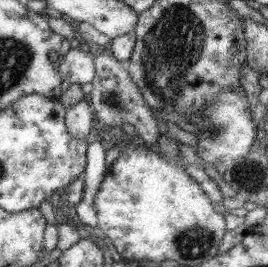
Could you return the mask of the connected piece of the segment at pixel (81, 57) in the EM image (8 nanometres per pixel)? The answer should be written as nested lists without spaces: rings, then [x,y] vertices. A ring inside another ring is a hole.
[[[71,48],[59,63],[63,80],[71,84],[87,84],[94,79],[96,66],[93,55],[79,48]]]

